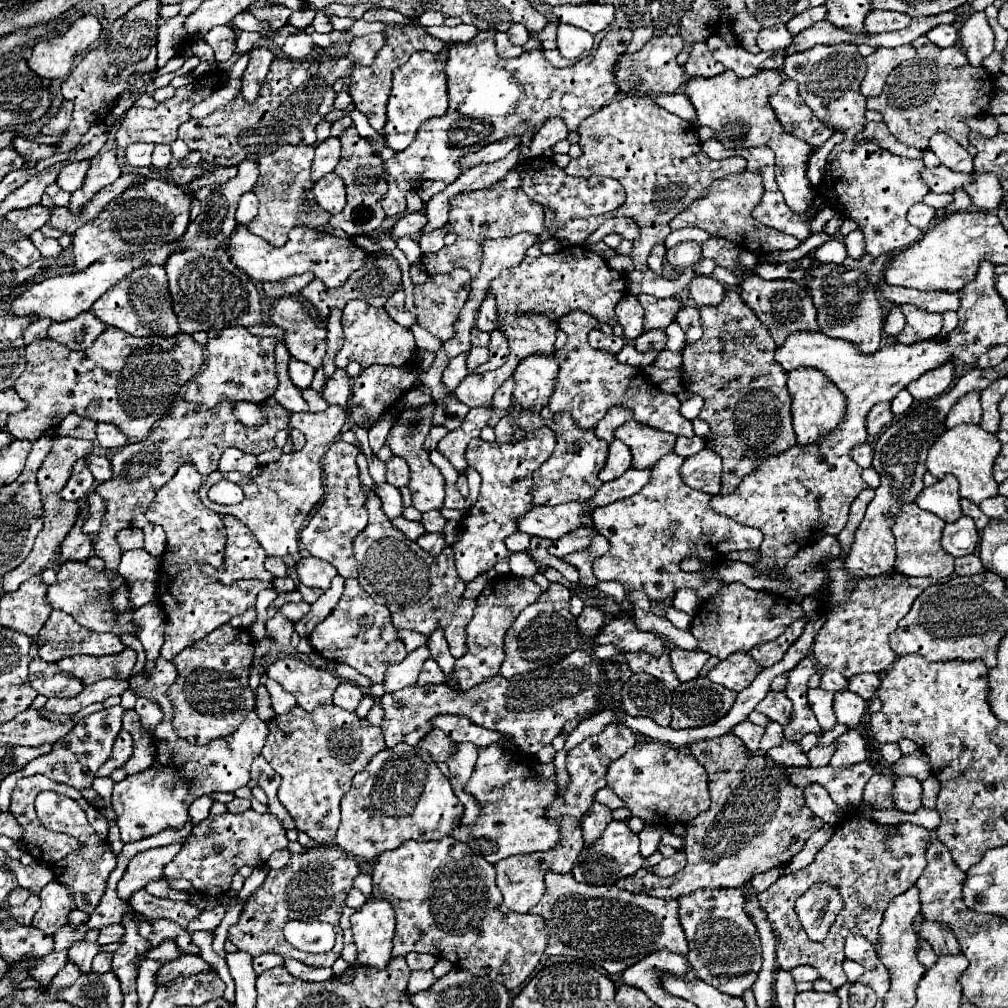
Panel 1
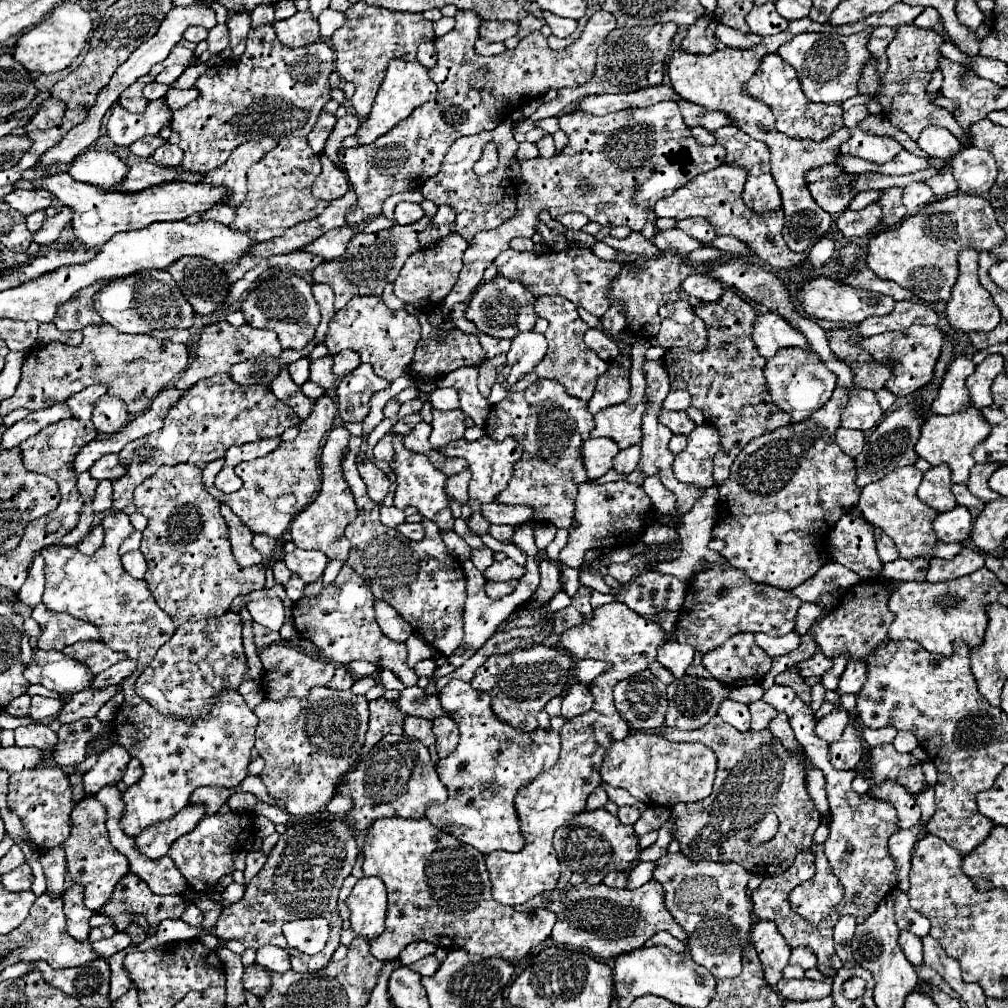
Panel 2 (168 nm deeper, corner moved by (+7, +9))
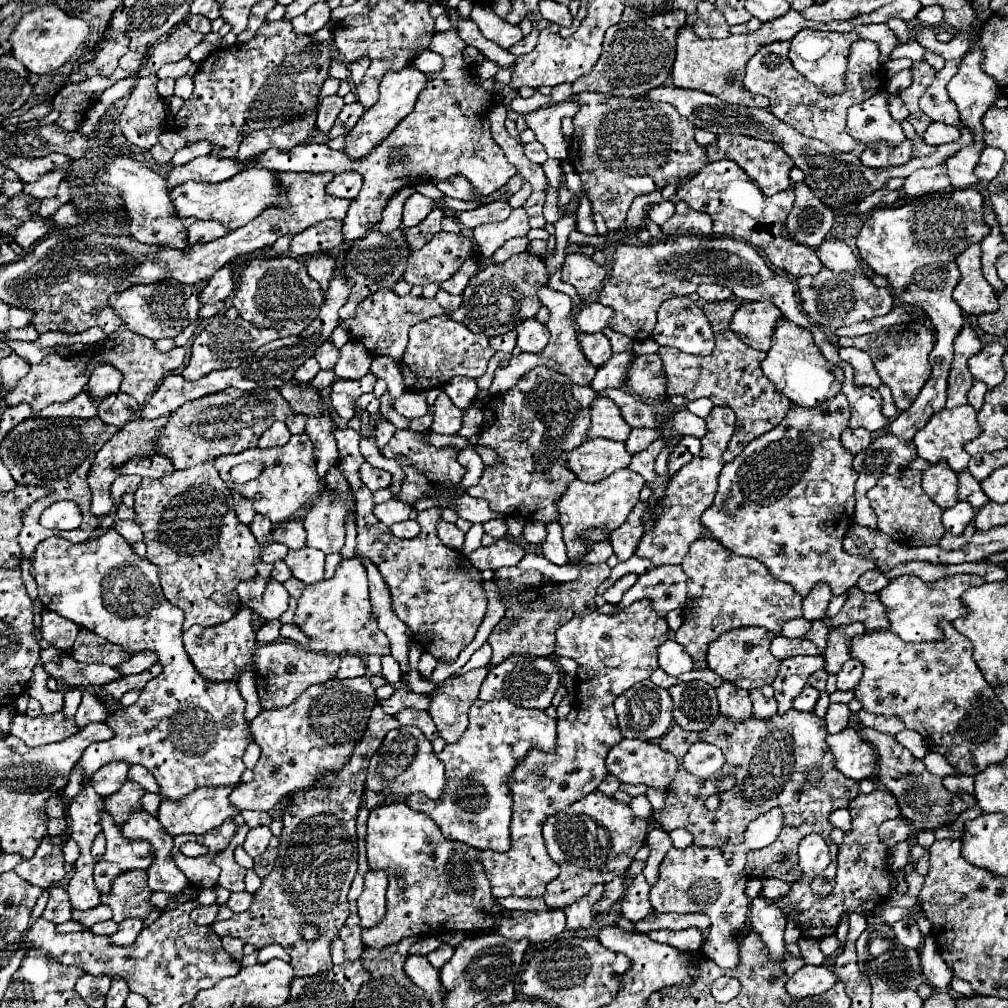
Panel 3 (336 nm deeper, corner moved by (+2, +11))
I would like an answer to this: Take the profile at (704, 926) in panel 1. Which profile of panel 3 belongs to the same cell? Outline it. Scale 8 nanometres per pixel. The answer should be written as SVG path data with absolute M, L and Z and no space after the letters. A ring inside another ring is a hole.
M730 844L722 848L672 848L660 864L660 880L650 890L650 902L656 912L698 912L710 918L702 952L724 970L738 966L738 934L746 928L746 916L750 910L750 900L744 892L748 882L744 866L746 848L742 844Z

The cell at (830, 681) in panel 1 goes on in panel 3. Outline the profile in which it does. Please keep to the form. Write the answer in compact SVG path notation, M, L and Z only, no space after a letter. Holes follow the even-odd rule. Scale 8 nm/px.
M790 656L782 660L778 676L772 682L776 690L774 698L778 700L778 714L786 714L792 708L792 702L806 686L808 676L824 666L826 660L822 656Z

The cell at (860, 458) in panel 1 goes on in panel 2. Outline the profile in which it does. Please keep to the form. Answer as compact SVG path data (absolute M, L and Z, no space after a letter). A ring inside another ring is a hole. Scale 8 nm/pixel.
M839 428L837 434L835 434L835 442L839 444L839 448L855 458L861 450L863 450L863 444L865 444L865 434L861 430L845 430L845 428Z

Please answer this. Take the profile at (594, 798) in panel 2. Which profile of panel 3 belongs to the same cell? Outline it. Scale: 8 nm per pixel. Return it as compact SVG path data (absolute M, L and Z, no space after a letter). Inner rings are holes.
M608 774L608 778L602 780L602 784L598 786L598 790L600 790L602 794L606 794L606 796L614 796L614 794L618 792L618 786L620 786L620 782L618 782L614 776Z

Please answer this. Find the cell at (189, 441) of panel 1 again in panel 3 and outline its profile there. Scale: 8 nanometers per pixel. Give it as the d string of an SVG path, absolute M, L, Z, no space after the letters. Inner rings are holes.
M222 390L218 394L208 394L198 400L186 402L182 408L178 408L168 418L162 434L158 434L154 450L158 450L160 456L170 458L176 470L190 468L206 460L214 460L222 454L238 454L254 448L264 430L268 430L278 420L286 420L292 414L294 410L290 410L290 404L278 394L278 390Z

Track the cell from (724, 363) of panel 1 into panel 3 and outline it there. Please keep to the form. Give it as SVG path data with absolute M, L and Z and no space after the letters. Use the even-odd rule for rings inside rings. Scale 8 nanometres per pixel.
M736 298L706 302L702 306L716 336L716 348L710 356L690 356L674 348L658 350L658 356L662 358L662 366L668 376L668 390L666 390L668 396L682 394L686 400L696 400L706 396L716 406L728 406L736 412L736 430L722 456L724 462L734 460L750 440L776 428L792 408L792 402L784 394L776 392L774 384L770 384L770 380L764 376L760 368L760 362L766 358L766 352L746 346L730 330L730 318L734 316L734 310L738 310L738 306L742 306L742 302L738 302Z

